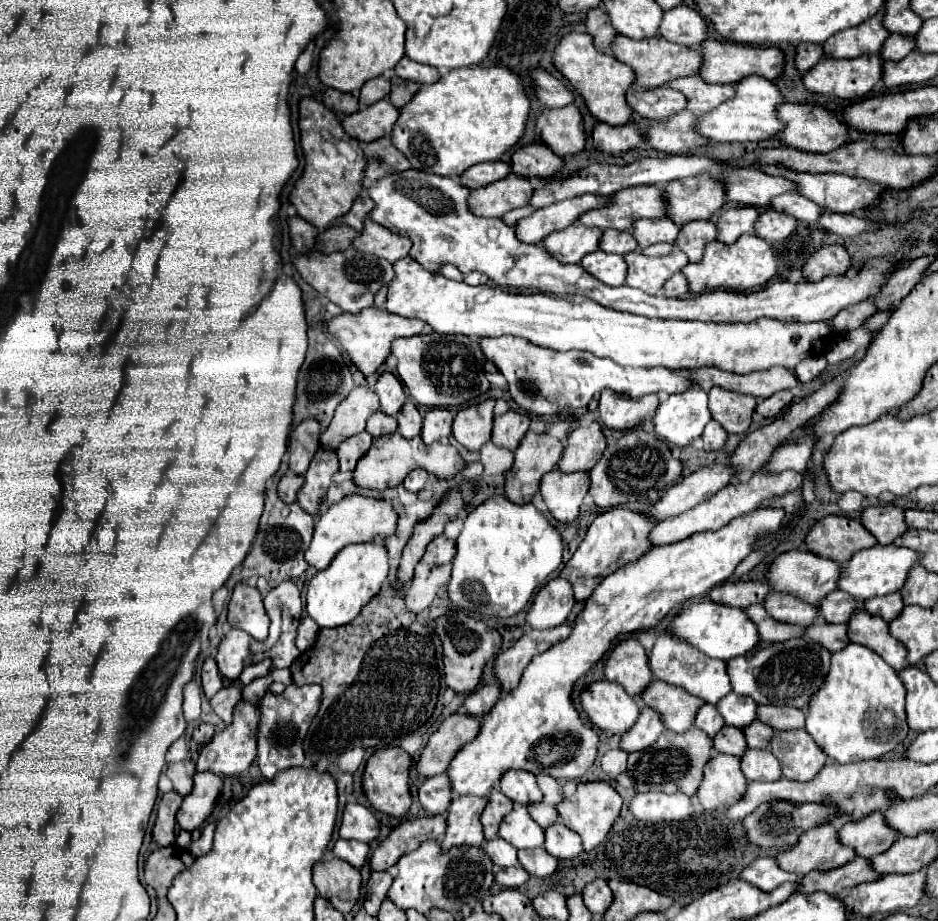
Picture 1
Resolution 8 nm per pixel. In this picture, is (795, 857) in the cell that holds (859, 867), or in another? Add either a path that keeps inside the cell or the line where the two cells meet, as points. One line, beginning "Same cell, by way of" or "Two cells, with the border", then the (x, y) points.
Two cells, with the border (800, 878), (813, 871), (826, 871), (838, 868), (838, 866), (844, 866), (844, 864), (854, 860), (857, 855)

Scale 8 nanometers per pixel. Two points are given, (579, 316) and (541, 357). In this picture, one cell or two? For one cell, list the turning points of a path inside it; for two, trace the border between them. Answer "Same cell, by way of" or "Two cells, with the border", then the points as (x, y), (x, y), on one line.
Two cells, with the border (509, 335), (521, 336), (532, 344), (553, 348), (554, 350), (583, 350), (597, 356)

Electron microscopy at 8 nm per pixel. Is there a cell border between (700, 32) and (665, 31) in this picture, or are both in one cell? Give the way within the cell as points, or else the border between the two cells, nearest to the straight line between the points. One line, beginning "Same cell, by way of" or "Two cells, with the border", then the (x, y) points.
Same cell, by way of (687, 39), (667, 34)

